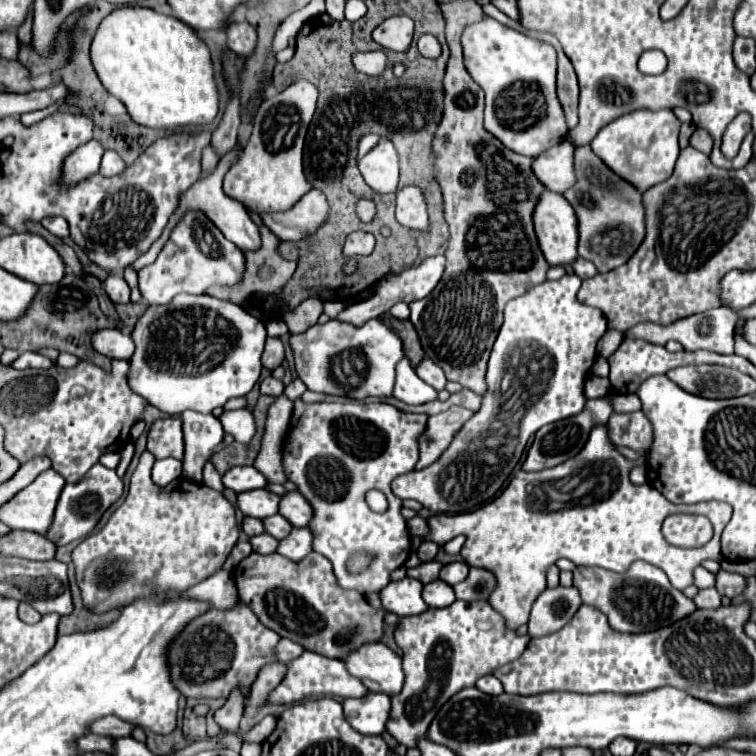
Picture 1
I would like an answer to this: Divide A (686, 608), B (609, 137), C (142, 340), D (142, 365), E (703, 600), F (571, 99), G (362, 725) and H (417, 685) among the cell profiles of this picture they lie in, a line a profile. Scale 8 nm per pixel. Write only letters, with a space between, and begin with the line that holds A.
A
B
C D
E
F
G
H

